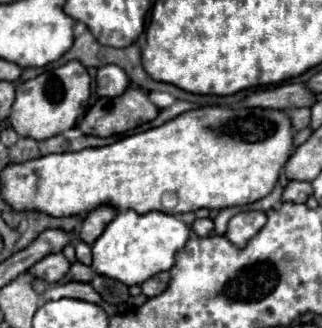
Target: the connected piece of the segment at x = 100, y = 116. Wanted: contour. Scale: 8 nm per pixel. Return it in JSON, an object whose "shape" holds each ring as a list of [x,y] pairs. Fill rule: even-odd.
{"shape":[[[130,86],[120,98],[100,98],[82,118],[78,128],[84,134],[108,138],[128,132],[158,116],[158,108],[150,102],[148,92]]]}

